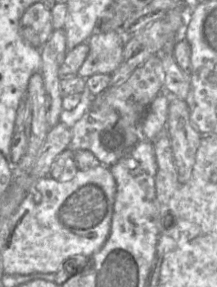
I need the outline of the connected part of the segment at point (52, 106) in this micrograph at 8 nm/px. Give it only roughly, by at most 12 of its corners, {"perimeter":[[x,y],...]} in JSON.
{"perimeter":[[63,28],[40,49],[50,128],[63,109],[59,68],[67,51]]}

